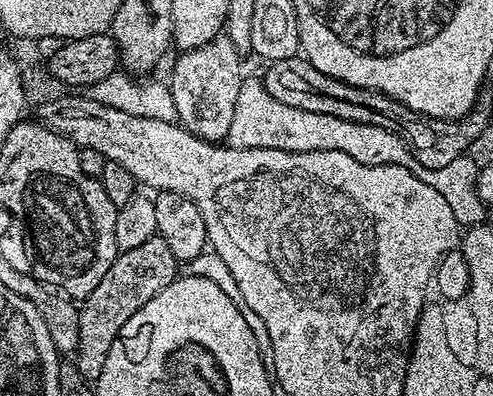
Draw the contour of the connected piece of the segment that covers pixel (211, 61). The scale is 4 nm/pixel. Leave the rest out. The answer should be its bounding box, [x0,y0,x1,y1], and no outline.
[167,33,243,144]

